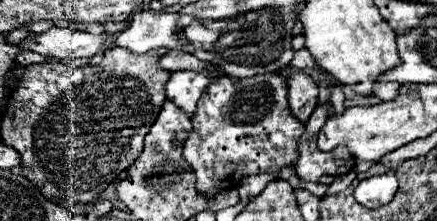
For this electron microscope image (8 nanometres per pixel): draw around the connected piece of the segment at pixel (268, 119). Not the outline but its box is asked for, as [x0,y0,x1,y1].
[184,74,304,198]

